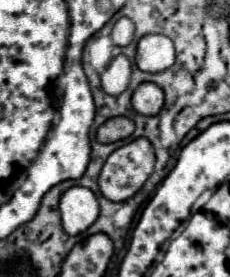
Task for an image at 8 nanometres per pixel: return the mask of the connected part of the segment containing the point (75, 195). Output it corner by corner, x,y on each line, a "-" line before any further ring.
72,187
60,199
60,215
62,227
68,235
84,233
100,213
100,205
96,195
86,187

